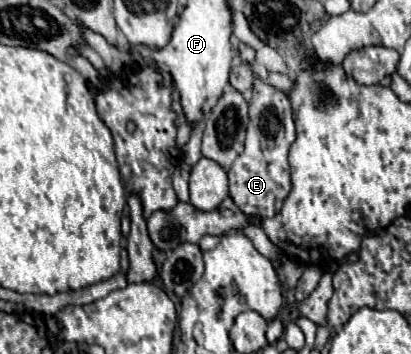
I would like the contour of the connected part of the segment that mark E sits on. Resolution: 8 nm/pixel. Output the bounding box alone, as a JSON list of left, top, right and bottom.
[229,78,295,220]

